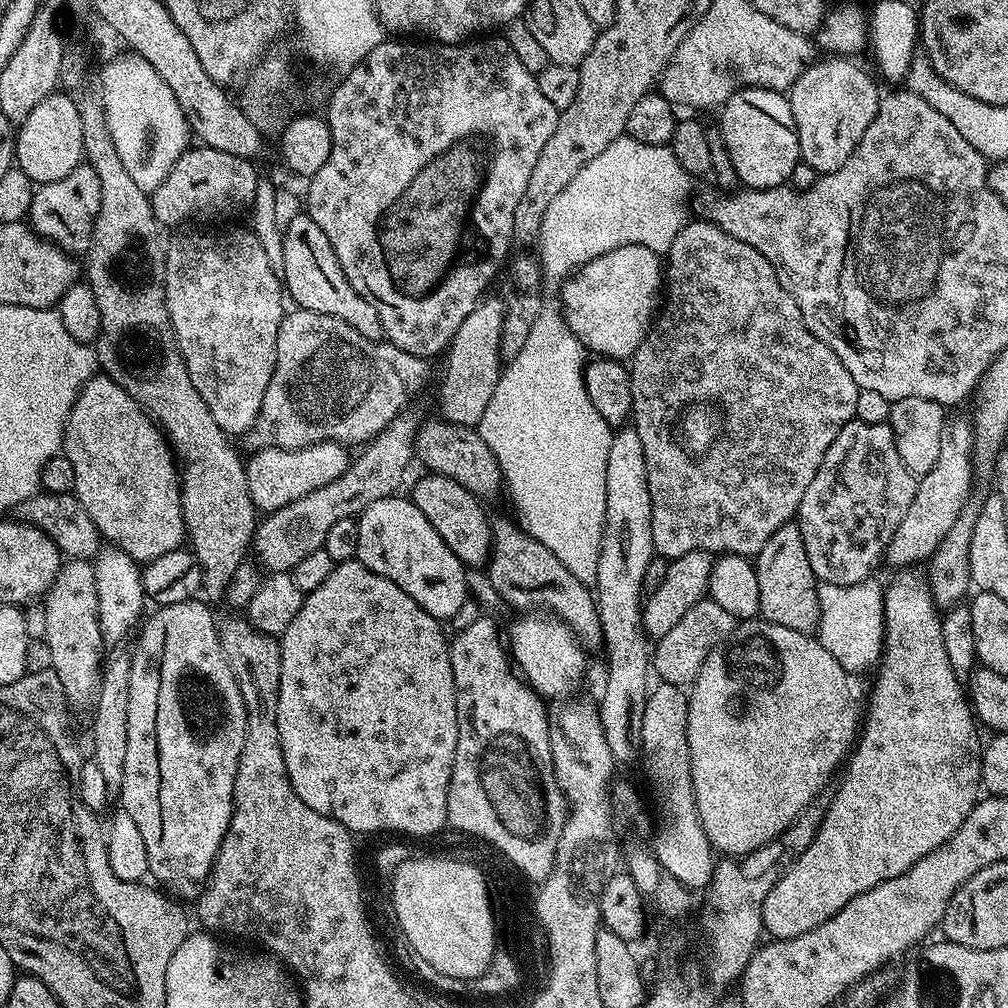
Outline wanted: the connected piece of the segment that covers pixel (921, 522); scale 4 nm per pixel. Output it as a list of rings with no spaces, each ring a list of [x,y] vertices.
[[[960,416],[945,419],[944,429],[941,432],[940,449],[938,460],[933,469],[924,476],[919,477],[914,494],[914,502],[910,502],[910,510],[902,518],[902,522],[894,530],[892,540],[886,549],[886,560],[896,567],[896,570],[905,566],[914,566],[918,560],[924,561],[931,557],[937,545],[943,540],[945,534],[965,515],[964,507],[968,504],[968,495],[972,492],[972,446],[974,447],[974,425],[971,419]]]

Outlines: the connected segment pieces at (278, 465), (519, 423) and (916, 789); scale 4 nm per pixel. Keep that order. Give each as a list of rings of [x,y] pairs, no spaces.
[[[323,440],[322,442],[318,442],[317,444],[307,444],[305,448],[274,448],[271,446],[265,446],[263,448],[255,449],[251,454],[252,457],[247,457],[246,460],[246,467],[244,473],[246,474],[246,478],[248,479],[248,489],[250,490],[250,498],[252,499],[252,504],[259,510],[261,513],[264,514],[271,514],[282,506],[286,506],[290,502],[294,502],[298,498],[302,498],[306,494],[310,494],[316,488],[327,488],[330,482],[334,482],[334,478],[338,478],[343,474],[346,469],[348,469],[348,465],[350,463],[350,452],[348,456],[349,449],[345,447],[343,443],[337,442],[335,440]]]
[[[553,310],[553,312],[541,311],[526,338],[526,346],[522,346],[522,350],[518,350],[518,354],[513,360],[509,360],[503,365],[498,386],[494,386],[494,398],[490,398],[490,406],[486,406],[486,414],[482,414],[478,431],[480,437],[486,442],[486,446],[490,446],[490,450],[498,462],[503,487],[506,492],[508,488],[509,494],[512,495],[512,504],[516,507],[517,514],[515,513],[515,515],[518,517],[519,523],[535,540],[542,542],[542,546],[546,546],[546,550],[550,550],[550,554],[554,554],[554,558],[558,558],[558,562],[562,562],[562,566],[566,566],[566,570],[570,570],[570,574],[574,574],[574,578],[578,578],[586,585],[591,585],[598,574],[598,558],[600,557],[602,534],[604,533],[606,458],[610,458],[613,429],[608,427],[608,423],[604,421],[602,414],[598,414],[598,410],[594,410],[594,402],[590,402],[590,394],[586,394],[585,363],[586,349],[581,344],[580,339],[568,329],[568,324],[564,321],[563,315],[556,310]]]
[[[901,571],[897,575],[901,576],[892,585],[887,585],[884,593],[884,651],[878,668],[880,673],[876,676],[876,685],[873,686],[872,697],[868,700],[868,712],[866,708],[866,715],[862,720],[862,731],[859,733],[858,739],[851,749],[850,759],[843,769],[843,772],[845,771],[844,781],[841,782],[840,789],[832,796],[832,805],[828,807],[828,812],[824,815],[824,821],[814,842],[810,842],[810,846],[806,846],[806,850],[789,866],[786,874],[782,874],[782,878],[778,878],[778,882],[772,887],[770,894],[766,894],[763,904],[760,906],[760,914],[764,919],[764,932],[767,935],[770,934],[769,937],[789,940],[798,934],[806,934],[806,930],[814,930],[814,926],[818,926],[829,920],[834,914],[838,914],[838,910],[842,910],[842,906],[846,906],[846,902],[850,902],[850,898],[858,898],[858,894],[886,882],[890,878],[898,878],[898,874],[906,874],[906,870],[910,870],[910,866],[914,866],[914,862],[918,862],[918,858],[926,858],[926,854],[930,854],[930,850],[942,846],[942,842],[946,842],[953,836],[958,830],[958,826],[962,826],[962,822],[966,822],[966,814],[970,814],[970,810],[981,795],[982,740],[976,737],[978,721],[972,711],[965,689],[962,687],[961,677],[953,674],[950,658],[946,658],[946,646],[942,642],[942,612],[932,596],[932,587],[925,577],[923,580],[922,577],[915,576],[912,572],[914,571]]]

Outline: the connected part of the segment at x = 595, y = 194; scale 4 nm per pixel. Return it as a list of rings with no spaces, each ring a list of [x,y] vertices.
[[[627,134],[610,142],[610,146],[606,146],[606,150],[598,154],[598,158],[590,158],[590,162],[586,162],[586,166],[582,166],[582,170],[578,170],[573,180],[548,203],[538,233],[538,259],[545,281],[563,281],[575,269],[618,246],[637,244],[658,254],[666,254],[670,246],[674,246],[674,237],[684,229],[684,208],[686,212],[686,201],[693,191],[692,183],[693,177],[680,165],[678,158],[674,158],[671,147],[643,144]]]

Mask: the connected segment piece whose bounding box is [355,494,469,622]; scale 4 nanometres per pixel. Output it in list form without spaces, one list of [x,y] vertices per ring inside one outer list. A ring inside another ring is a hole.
[[[397,494],[378,498],[378,502],[370,502],[370,506],[359,513],[355,559],[402,586],[402,590],[406,590],[426,614],[441,622],[447,621],[447,616],[459,614],[464,598],[466,600],[469,595],[464,581],[466,565],[453,554],[450,546],[446,546],[446,542],[442,542],[442,538],[438,538],[438,530],[426,522],[426,514],[422,514],[410,498],[404,497],[403,500],[402,497]]]

